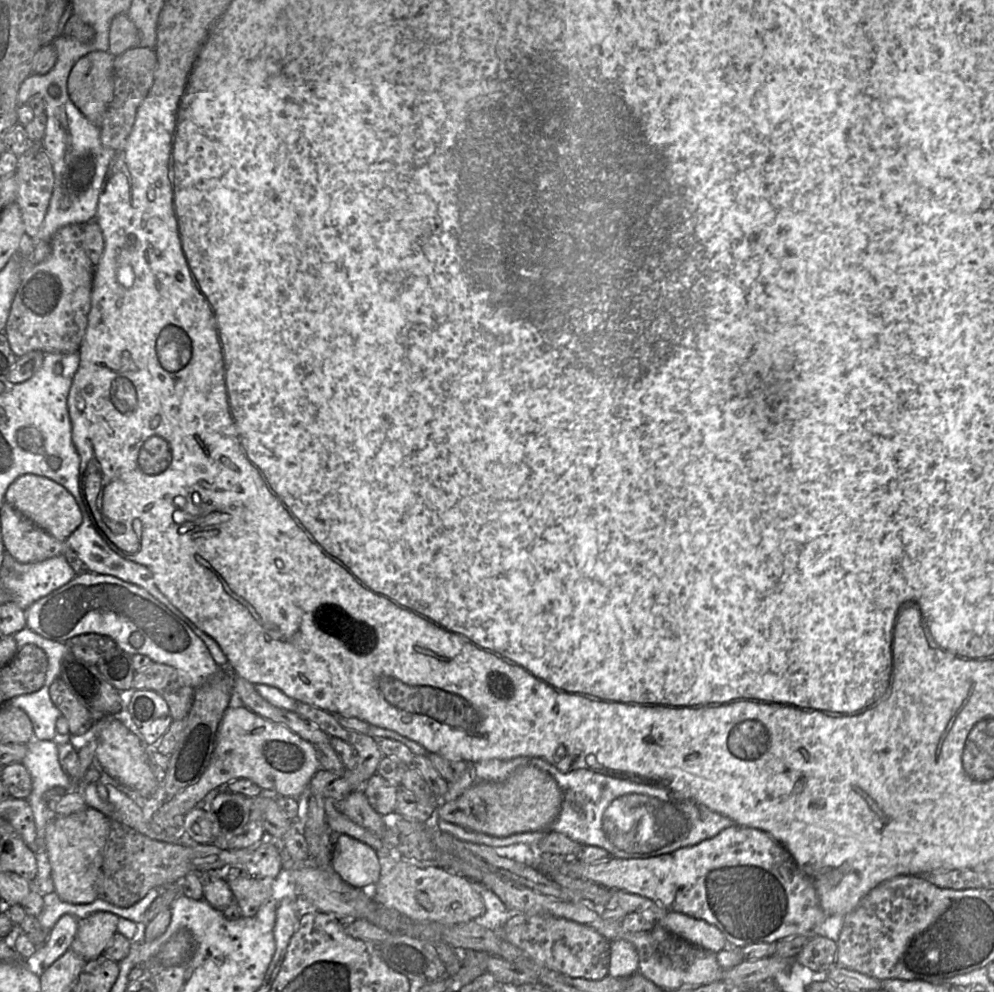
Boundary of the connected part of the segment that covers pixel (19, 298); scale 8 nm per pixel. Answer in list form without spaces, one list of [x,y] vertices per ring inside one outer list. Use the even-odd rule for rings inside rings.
[[[72,224],[61,228],[50,240],[52,250],[49,256],[40,263],[25,266],[4,330],[10,348],[16,357],[19,358],[34,350],[63,354],[79,351],[91,307],[95,267],[83,247],[83,226]]]

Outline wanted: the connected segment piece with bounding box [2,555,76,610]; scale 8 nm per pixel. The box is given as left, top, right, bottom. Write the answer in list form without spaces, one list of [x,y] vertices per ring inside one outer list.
[[[60,555],[36,563],[16,562],[10,571],[5,576],[2,576],[2,581],[4,587],[11,595],[12,602],[21,609],[27,610],[33,603],[61,588],[75,576],[76,573],[65,557]]]

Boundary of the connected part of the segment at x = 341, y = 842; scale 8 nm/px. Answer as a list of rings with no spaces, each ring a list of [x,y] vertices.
[[[348,835],[334,836],[332,868],[344,882],[362,889],[369,889],[381,876],[376,851]]]

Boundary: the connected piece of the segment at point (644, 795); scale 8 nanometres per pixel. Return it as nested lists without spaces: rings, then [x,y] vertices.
[[[539,760],[548,765],[548,775],[554,778],[562,793],[561,810],[549,830],[559,832],[581,845],[603,848],[612,857],[641,859],[669,854],[680,848],[691,847],[711,839],[724,829],[736,825],[730,818],[707,806],[655,784],[586,769],[561,772],[545,760]]]

